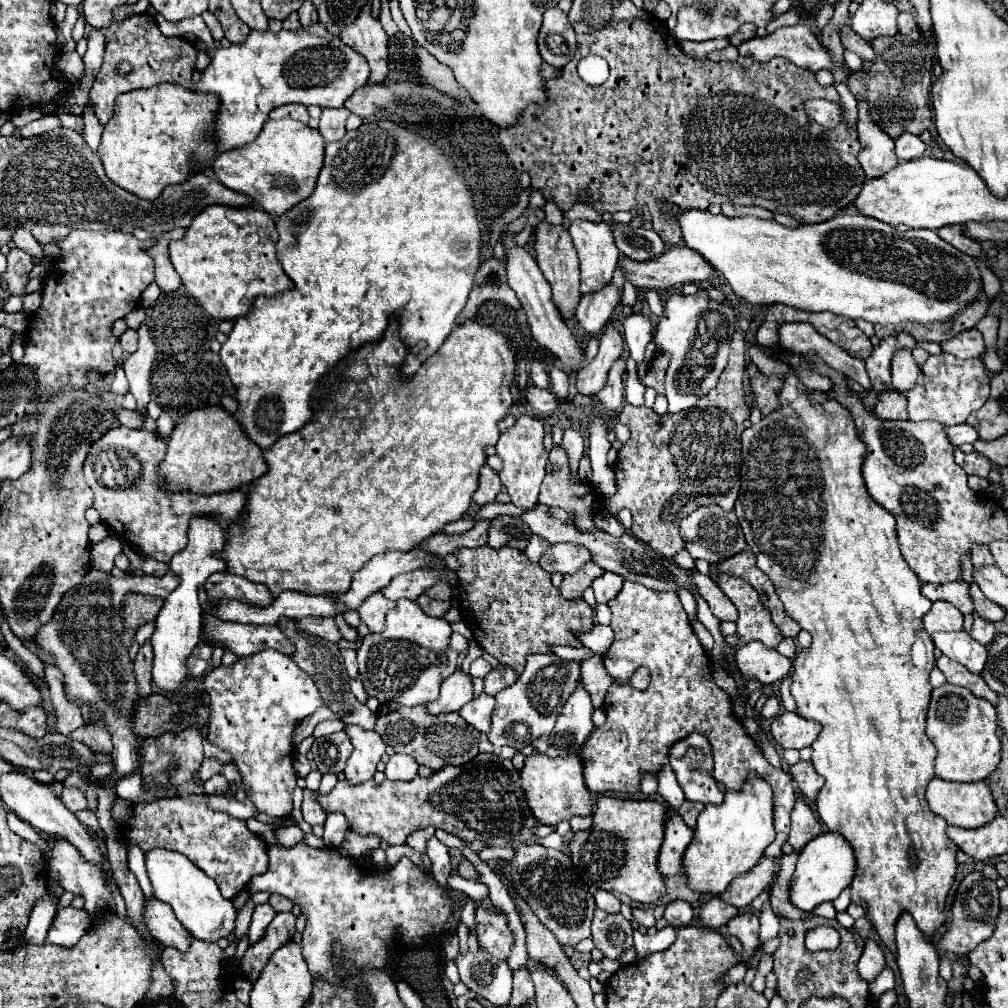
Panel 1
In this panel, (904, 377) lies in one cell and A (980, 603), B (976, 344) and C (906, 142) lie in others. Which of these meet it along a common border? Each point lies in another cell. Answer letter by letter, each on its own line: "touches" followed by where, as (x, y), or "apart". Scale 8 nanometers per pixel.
A: apart
B: apart
C: apart

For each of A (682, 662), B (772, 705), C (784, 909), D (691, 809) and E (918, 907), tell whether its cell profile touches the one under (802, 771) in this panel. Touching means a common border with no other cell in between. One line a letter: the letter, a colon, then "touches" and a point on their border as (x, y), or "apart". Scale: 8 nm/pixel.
A: touches (791, 779)
B: apart
C: apart
D: apart
E: touches (820, 775)

